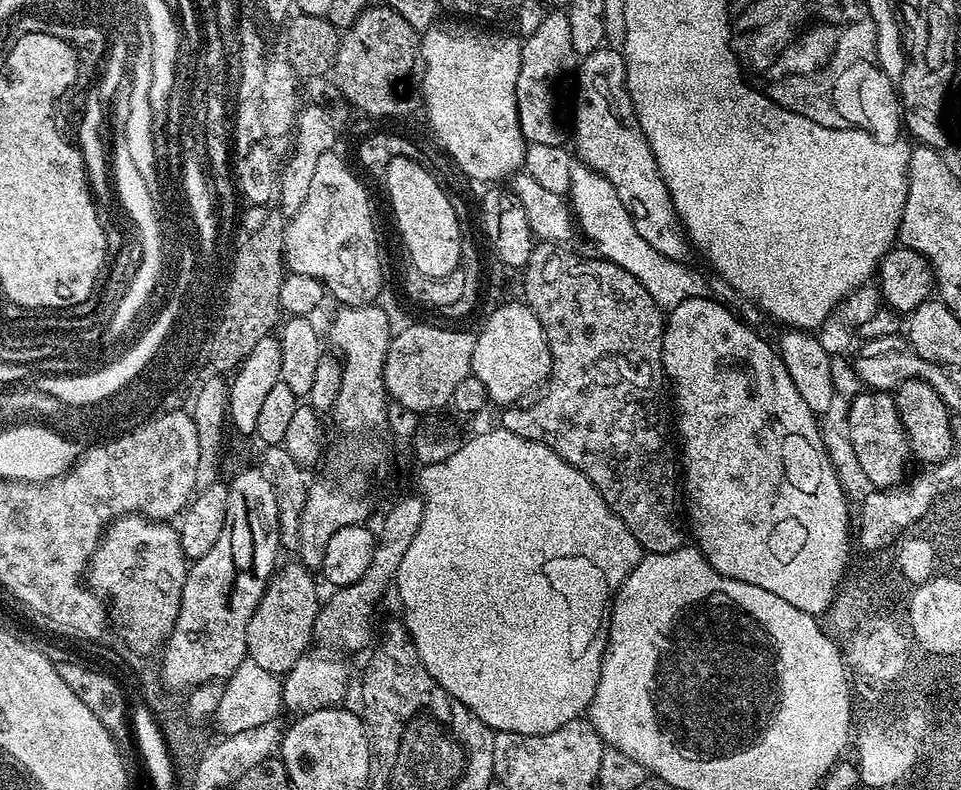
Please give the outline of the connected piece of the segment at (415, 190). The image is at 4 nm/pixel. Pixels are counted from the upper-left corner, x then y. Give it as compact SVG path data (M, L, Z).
M394 157L382 177L388 183L388 200L392 203L392 212L396 215L396 228L404 239L404 248L408 251L411 267L417 268L430 278L442 278L460 267L460 226L461 217L456 217L456 208L444 188L415 159Z

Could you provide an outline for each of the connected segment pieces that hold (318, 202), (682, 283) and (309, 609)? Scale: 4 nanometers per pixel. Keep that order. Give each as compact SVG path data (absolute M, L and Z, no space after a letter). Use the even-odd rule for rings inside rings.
M329 150L324 153L323 156L319 156L317 159L317 166L314 169L312 179L310 179L309 190L300 200L297 211L292 216L292 221L289 222L288 228L283 229L283 259L286 261L287 267L291 271L297 272L298 274L310 274L310 278L314 278L318 283L324 285L327 295L332 296L337 301L335 302L340 306L368 306L373 303L372 300L380 292L380 287L384 284L384 260L380 257L380 240L375 236L376 234L376 220L372 217L372 200L368 197L366 189L360 185L360 180L351 172L350 169L344 165L344 160L340 156L335 156L335 151Z
M573 162L570 166L567 199L579 231L584 231L596 243L596 248L600 251L597 253L603 259L622 266L622 270L634 274L634 278L638 278L638 282L646 286L650 298L654 298L661 310L670 310L678 306L678 302L686 302L686 298L713 295L712 288L702 273L692 273L687 268L687 263L658 254L658 250L654 250L654 246L650 246L650 242L646 242L646 238L642 238L642 234L634 230L634 222L626 206L622 206L622 198L618 198L614 186L610 186L610 182L602 174L598 174L587 164Z
M299 561L284 563L273 573L247 626L247 657L262 670L282 676L307 653L321 601L313 573Z

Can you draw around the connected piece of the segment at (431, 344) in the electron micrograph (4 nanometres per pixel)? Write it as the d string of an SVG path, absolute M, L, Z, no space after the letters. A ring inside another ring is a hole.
M412 324L409 328L404 328L393 335L392 340L388 343L388 353L386 354L386 362L384 363L384 390L388 393L393 401L396 400L408 412L428 412L424 414L436 414L439 408L448 408L452 402L452 395L454 390L457 389L461 381L467 376L472 375L472 355L474 354L474 342L476 341L475 335L470 331L459 332L456 328L435 328L432 324Z

